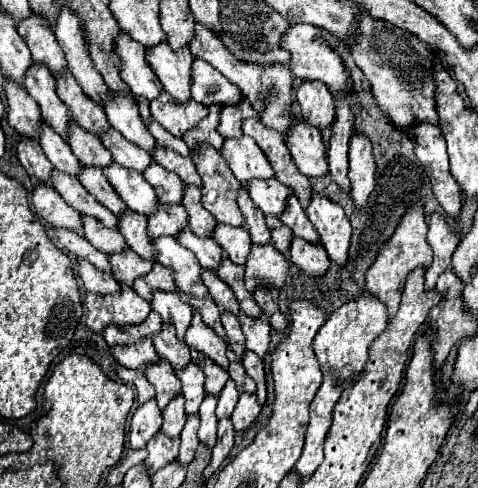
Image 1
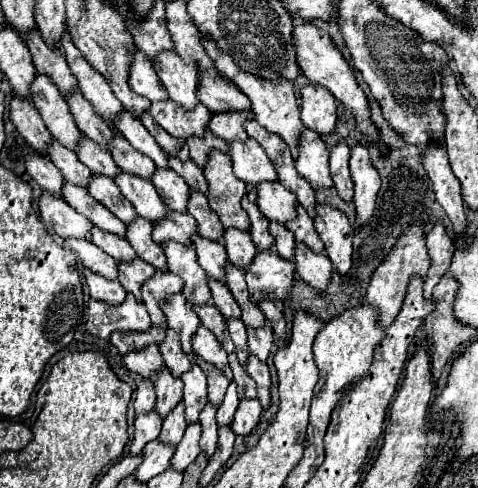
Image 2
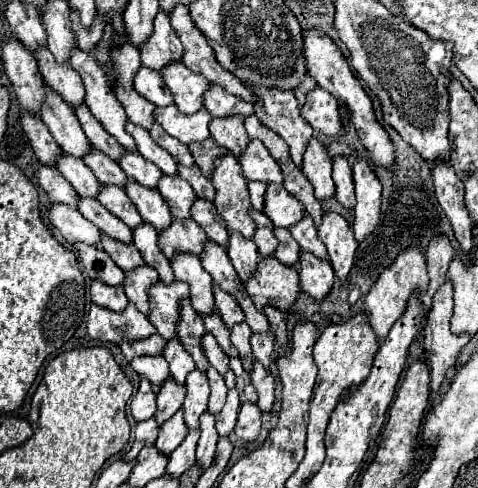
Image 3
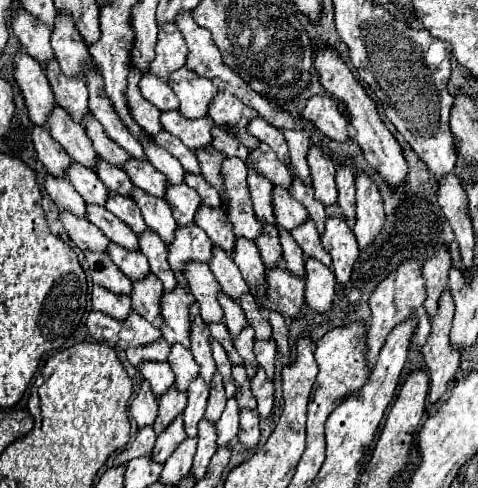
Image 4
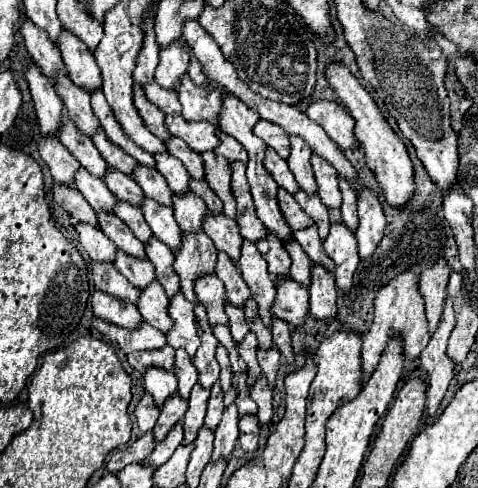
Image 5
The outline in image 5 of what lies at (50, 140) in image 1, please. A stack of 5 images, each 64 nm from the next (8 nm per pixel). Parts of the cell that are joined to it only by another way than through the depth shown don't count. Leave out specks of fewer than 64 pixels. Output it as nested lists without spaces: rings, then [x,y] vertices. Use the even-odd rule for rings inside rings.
[[[80,168],[80,172],[76,174],[74,186],[84,194],[84,198],[88,200],[88,204],[92,204],[94,210],[112,212],[118,202],[118,198],[108,190],[106,182],[100,178],[88,176],[88,172],[84,172],[84,168]]]

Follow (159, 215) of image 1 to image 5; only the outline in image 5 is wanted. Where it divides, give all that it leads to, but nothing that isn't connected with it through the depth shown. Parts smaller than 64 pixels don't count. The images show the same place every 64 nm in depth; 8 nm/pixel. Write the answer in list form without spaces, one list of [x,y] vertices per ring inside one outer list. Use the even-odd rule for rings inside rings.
[[[204,232],[182,234],[182,236],[184,236],[184,244],[180,252],[176,252],[174,256],[174,268],[182,280],[182,294],[186,296],[186,300],[198,304],[194,284],[200,276],[214,274],[218,250],[214,248],[212,240],[204,236]]]

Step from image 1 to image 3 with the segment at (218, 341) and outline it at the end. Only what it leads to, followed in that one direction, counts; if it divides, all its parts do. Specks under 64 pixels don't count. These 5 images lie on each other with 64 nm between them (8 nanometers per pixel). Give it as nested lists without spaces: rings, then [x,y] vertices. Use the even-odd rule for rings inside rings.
[[[204,334],[204,338],[202,338],[202,346],[204,346],[204,354],[208,356],[210,364],[224,376],[228,390],[232,390],[234,384],[236,384],[236,382],[234,382],[234,372],[230,370],[230,366],[228,366],[228,356],[226,356],[224,350],[218,346],[216,338],[214,338],[212,334]]]

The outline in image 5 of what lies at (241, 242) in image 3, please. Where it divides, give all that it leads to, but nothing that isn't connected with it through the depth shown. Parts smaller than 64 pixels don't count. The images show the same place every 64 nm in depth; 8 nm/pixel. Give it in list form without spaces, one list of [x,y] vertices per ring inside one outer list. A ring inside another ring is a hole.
[[[244,240],[242,256],[238,260],[238,268],[242,272],[242,278],[246,280],[246,284],[252,290],[252,298],[258,302],[262,322],[268,328],[272,328],[272,320],[274,320],[272,306],[274,306],[274,300],[276,300],[276,284],[274,284],[272,276],[268,274],[266,260],[260,256],[254,242]]]

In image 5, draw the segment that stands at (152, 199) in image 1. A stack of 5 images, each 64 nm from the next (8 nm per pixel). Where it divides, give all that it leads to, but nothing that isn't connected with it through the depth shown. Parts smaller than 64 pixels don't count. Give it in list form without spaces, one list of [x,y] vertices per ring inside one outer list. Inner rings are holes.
[[[146,198],[142,212],[144,212],[144,218],[146,218],[148,226],[152,228],[154,236],[160,242],[164,242],[172,252],[178,252],[182,246],[182,232],[180,232],[180,226],[176,224],[172,208],[156,204],[154,200]]]

